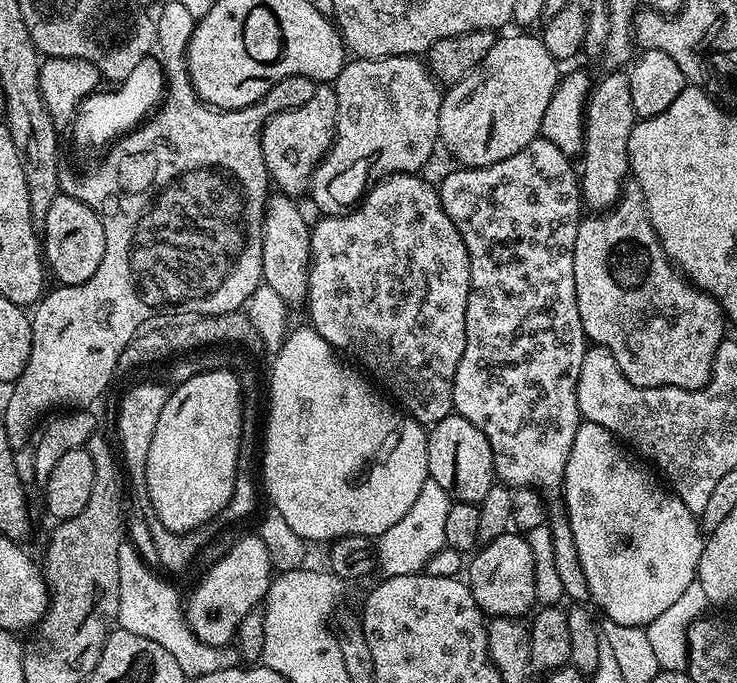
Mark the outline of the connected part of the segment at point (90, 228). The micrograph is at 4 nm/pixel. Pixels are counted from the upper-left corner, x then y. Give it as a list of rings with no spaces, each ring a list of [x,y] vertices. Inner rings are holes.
[[[56,196],[42,221],[42,256],[47,271],[53,272],[61,285],[81,284],[98,270],[102,254],[106,254],[106,230],[102,230],[98,214],[78,198]]]

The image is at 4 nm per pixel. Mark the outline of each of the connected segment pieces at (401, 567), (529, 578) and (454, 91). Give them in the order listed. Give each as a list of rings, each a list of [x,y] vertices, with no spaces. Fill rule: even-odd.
[[[430,478],[418,490],[418,498],[390,530],[386,530],[379,536],[374,552],[378,557],[379,571],[384,571],[385,577],[408,576],[412,572],[423,573],[431,556],[436,554],[440,548],[445,547],[446,538],[446,514],[450,511],[453,501],[446,490],[438,486]]]
[[[512,530],[506,531],[498,538],[487,541],[472,558],[473,560],[469,559],[466,564],[466,574],[468,572],[466,583],[468,589],[474,594],[474,602],[478,602],[485,617],[524,618],[533,611],[536,604],[534,554],[530,554],[530,546],[523,535]]]
[[[520,34],[524,36],[501,35],[490,46],[490,54],[466,74],[456,84],[451,85],[443,93],[444,101],[438,114],[439,143],[448,147],[448,152],[457,161],[457,165],[466,168],[481,168],[494,162],[502,162],[502,158],[510,158],[510,154],[518,154],[522,146],[530,146],[532,140],[540,136],[542,118],[546,115],[546,106],[550,106],[550,98],[554,98],[554,90],[562,79],[561,65],[546,50],[543,39],[539,35]]]

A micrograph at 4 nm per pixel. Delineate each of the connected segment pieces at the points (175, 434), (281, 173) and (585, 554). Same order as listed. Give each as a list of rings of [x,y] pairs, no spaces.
[[[227,368],[198,373],[167,393],[162,414],[158,414],[158,422],[154,426],[154,438],[150,438],[150,454],[146,454],[144,486],[147,503],[151,504],[166,530],[188,532],[202,526],[215,519],[230,502],[234,494],[243,408],[240,377]]]
[[[317,86],[310,102],[302,106],[279,112],[271,116],[260,135],[262,158],[266,162],[269,181],[276,184],[285,196],[300,198],[309,191],[312,175],[317,164],[324,159],[332,140],[336,137],[336,119],[338,118],[338,98],[335,87]]]
[[[581,419],[566,462],[562,504],[574,534],[574,546],[578,546],[578,558],[582,562],[582,574],[586,574],[591,603],[596,603],[609,621],[634,627],[654,622],[658,614],[663,614],[682,595],[686,586],[697,583],[696,571],[706,536],[697,513],[691,512],[686,502],[676,497],[675,492],[659,479],[656,481],[639,459],[631,460],[628,455],[629,449],[606,430],[606,426]]]

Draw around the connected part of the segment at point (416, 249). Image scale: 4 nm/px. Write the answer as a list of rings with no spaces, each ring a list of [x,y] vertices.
[[[400,172],[397,176],[385,176],[365,194],[364,199],[352,211],[346,212],[342,216],[324,216],[311,225],[306,309],[308,308],[308,316],[312,319],[309,320],[310,327],[331,348],[335,348],[337,353],[343,354],[345,357],[353,356],[357,360],[355,363],[377,385],[385,384],[392,391],[390,393],[391,399],[403,411],[414,417],[419,424],[431,426],[442,422],[442,418],[453,415],[454,412],[452,406],[454,374],[458,368],[458,362],[462,358],[462,350],[466,346],[466,302],[472,283],[470,282],[470,260],[466,246],[462,242],[462,234],[458,234],[454,222],[450,222],[446,210],[442,210],[439,191],[433,185],[431,188],[422,177],[423,175],[410,172]]]

